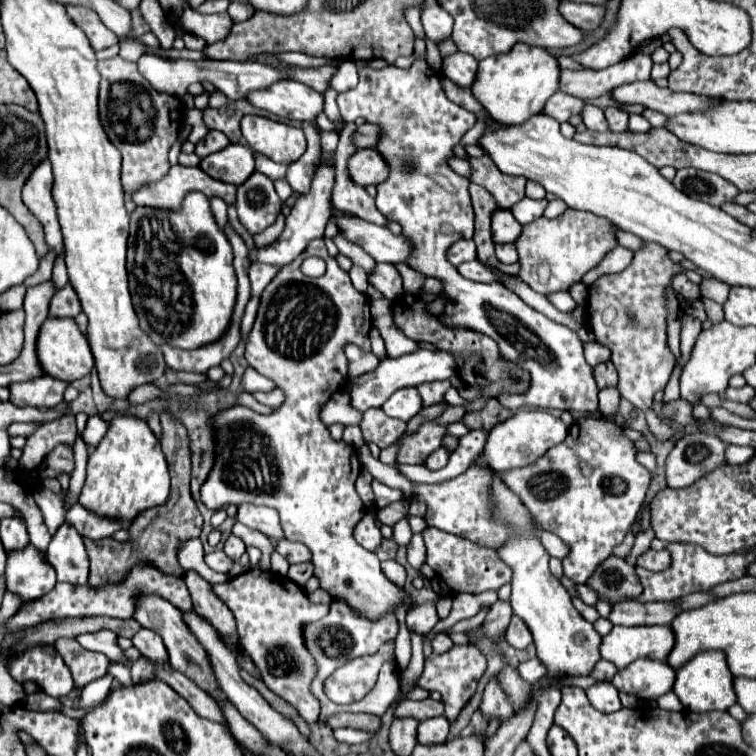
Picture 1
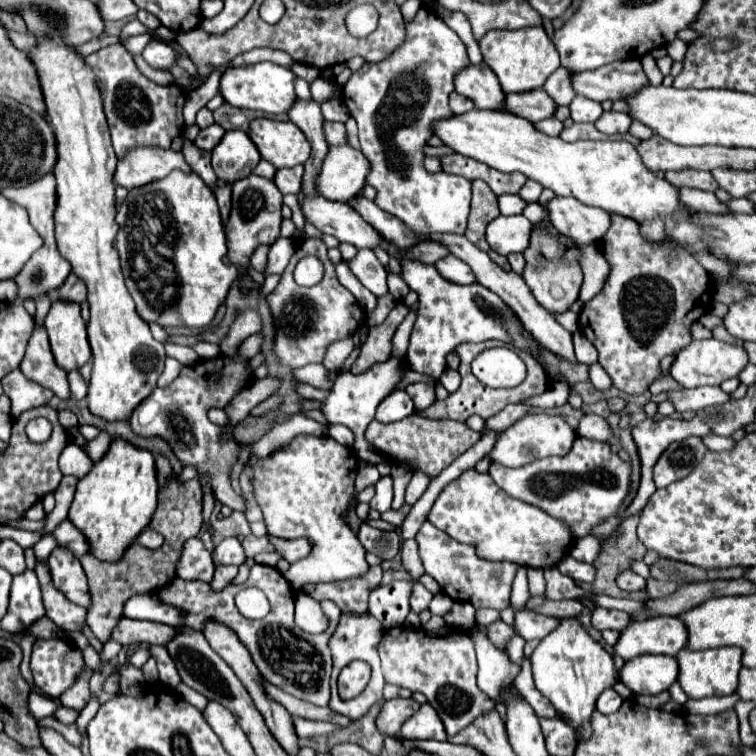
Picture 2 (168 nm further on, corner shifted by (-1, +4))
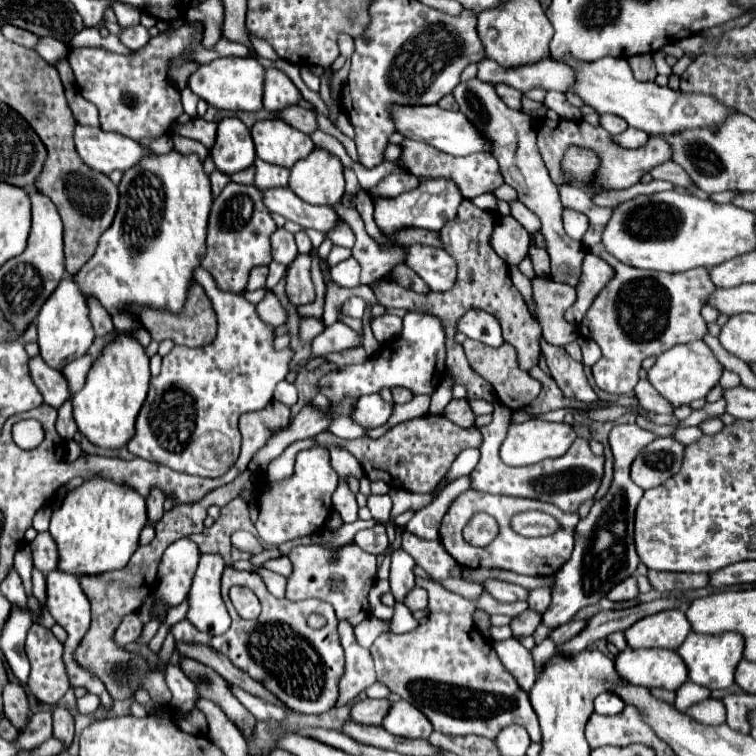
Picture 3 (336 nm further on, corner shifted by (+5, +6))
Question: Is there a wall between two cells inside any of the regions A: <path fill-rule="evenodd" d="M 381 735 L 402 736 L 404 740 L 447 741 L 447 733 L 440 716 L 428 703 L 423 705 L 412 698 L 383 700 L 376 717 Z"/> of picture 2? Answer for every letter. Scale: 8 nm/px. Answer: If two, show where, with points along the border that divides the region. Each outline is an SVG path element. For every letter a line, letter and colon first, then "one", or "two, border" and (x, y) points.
A: two, border (420, 705), (403, 721), (398, 732), (399, 735)

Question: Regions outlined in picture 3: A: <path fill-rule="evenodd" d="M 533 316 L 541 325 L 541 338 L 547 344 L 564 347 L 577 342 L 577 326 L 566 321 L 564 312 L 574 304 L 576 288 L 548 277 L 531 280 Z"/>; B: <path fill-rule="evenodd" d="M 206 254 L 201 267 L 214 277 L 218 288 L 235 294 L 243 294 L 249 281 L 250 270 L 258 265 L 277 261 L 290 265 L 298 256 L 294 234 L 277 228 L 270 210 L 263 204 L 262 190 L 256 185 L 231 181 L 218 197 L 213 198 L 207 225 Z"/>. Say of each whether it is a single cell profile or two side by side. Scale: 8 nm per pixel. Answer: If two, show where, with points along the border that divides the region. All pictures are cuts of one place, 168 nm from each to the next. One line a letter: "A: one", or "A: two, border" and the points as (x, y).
A: one
B: two, border (277, 228), (270, 236), (270, 255), (273, 260)

